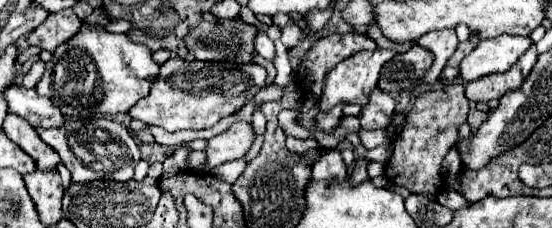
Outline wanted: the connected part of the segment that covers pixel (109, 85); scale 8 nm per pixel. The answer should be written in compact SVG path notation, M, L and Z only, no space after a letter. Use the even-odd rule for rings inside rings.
M82 26L80 32L66 44L58 46L52 60L46 64L46 72L36 86L40 96L48 96L58 104L64 116L92 116L92 114L118 114L128 112L140 98L146 98L156 82L160 64L154 62L150 48L126 40L124 34L110 34L98 26Z

